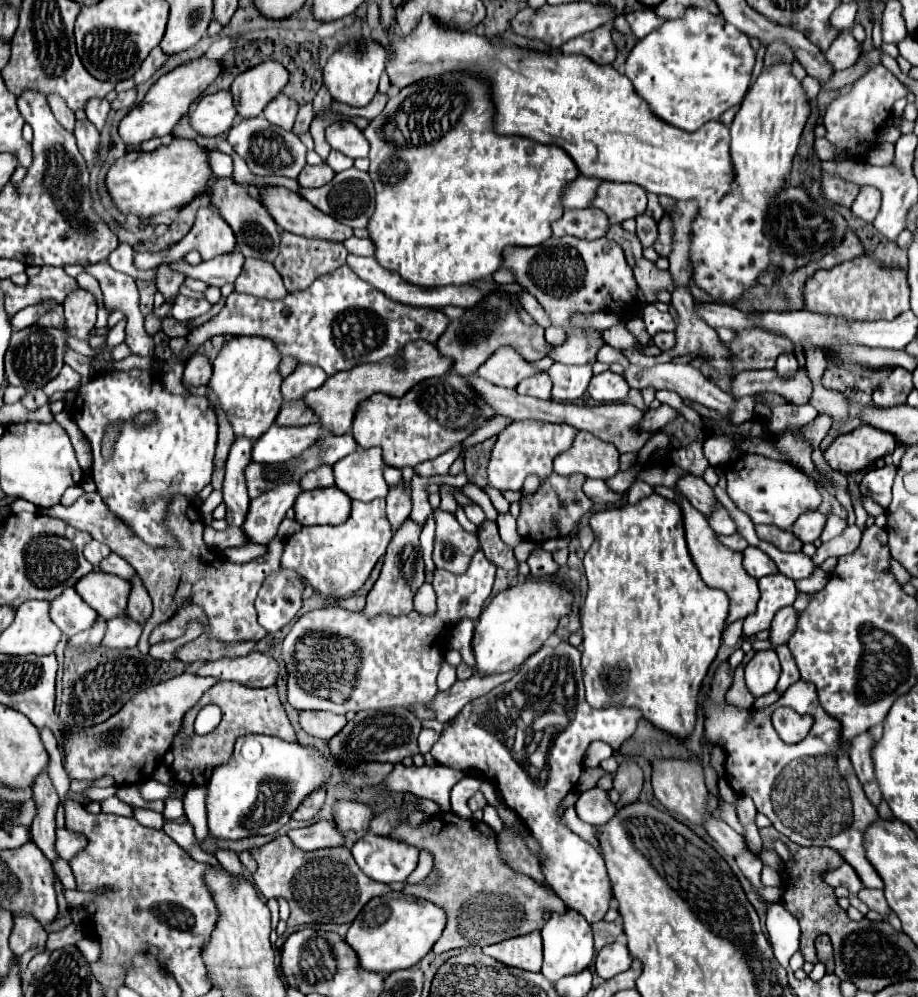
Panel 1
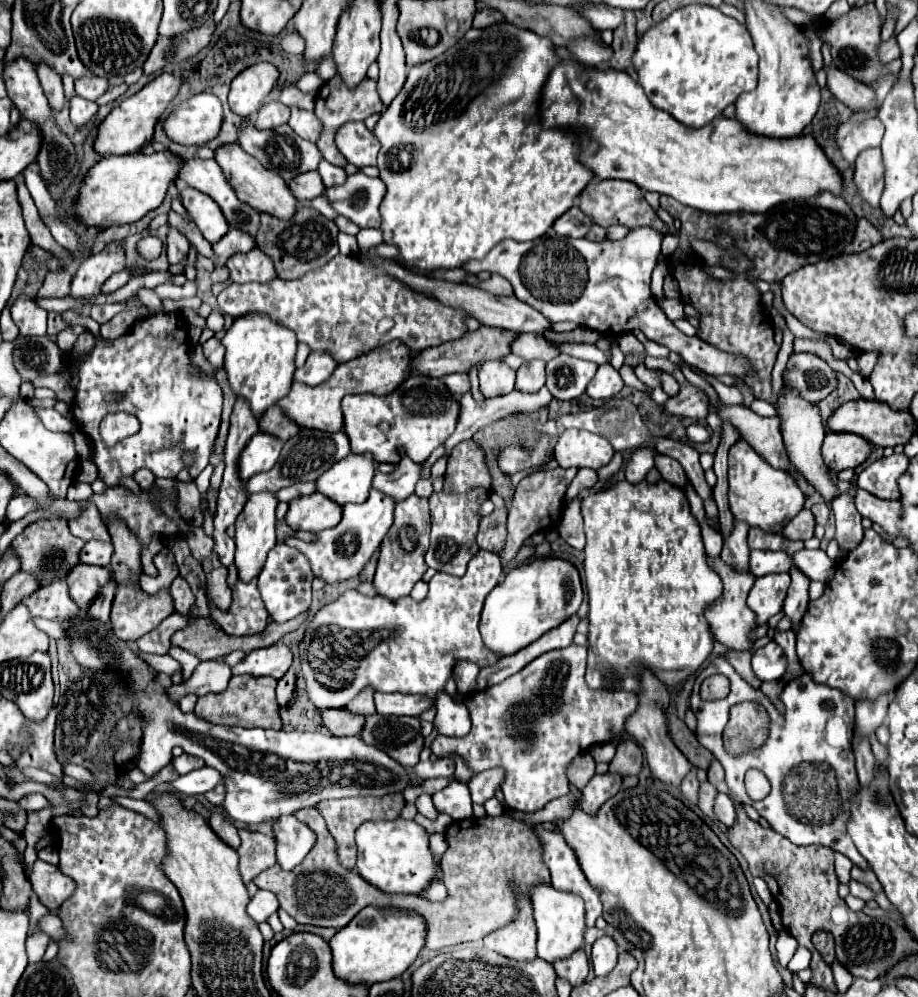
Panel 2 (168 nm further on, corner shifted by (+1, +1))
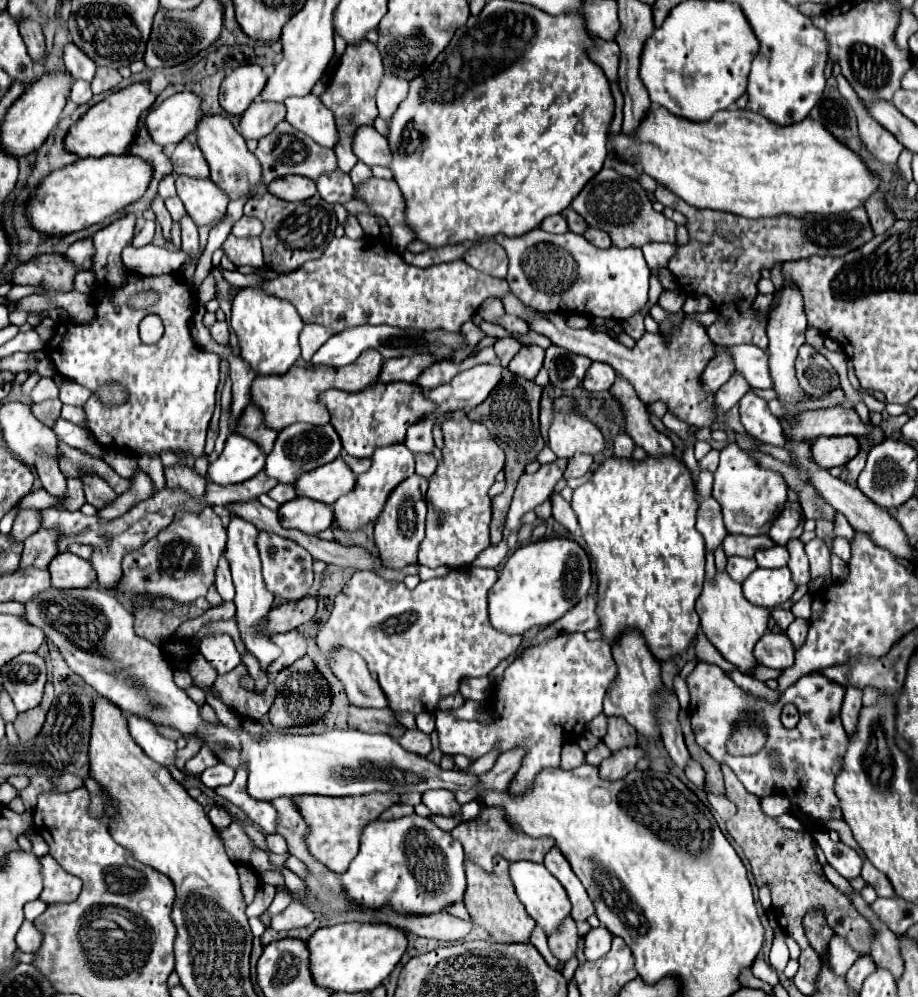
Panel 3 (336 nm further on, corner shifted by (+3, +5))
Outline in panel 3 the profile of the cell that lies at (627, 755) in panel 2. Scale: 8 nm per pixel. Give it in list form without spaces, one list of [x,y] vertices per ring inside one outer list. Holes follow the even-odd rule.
[[[608,717],[608,731],[604,735],[604,743],[610,747],[610,751],[618,751],[622,747],[632,747],[636,745],[636,729],[628,725],[622,717]]]

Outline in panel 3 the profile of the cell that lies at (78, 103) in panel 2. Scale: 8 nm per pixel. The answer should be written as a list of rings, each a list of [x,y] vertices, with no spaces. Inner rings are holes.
[[[74,81],[72,85],[72,93],[70,93],[70,99],[76,103],[76,105],[84,105],[92,99],[92,91],[90,91],[90,83],[88,81]]]

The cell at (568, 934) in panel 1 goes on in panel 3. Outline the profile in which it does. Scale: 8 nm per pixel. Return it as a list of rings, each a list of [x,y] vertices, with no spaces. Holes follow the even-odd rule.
[[[512,861],[510,863],[510,881],[518,893],[518,899],[524,903],[528,915],[546,931],[552,933],[558,929],[562,919],[570,915],[570,901],[560,885],[560,881],[542,865],[542,863],[532,863],[532,861]]]

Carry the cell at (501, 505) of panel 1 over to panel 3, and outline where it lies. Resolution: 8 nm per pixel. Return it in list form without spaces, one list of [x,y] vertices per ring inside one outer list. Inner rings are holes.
[[[452,411],[442,423],[444,449],[436,473],[430,477],[426,493],[428,517],[426,537],[420,543],[418,563],[426,567],[466,567],[480,551],[490,545],[490,497],[488,489],[494,485],[498,471],[504,467],[504,451],[490,437],[484,423],[470,421],[466,411]]]

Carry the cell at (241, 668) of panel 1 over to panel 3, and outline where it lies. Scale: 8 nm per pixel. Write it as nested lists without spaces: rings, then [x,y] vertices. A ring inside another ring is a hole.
[[[288,631],[288,633],[278,633],[272,637],[274,643],[282,649],[282,655],[268,667],[268,673],[278,673],[284,667],[292,665],[296,659],[306,655],[306,639],[300,631]]]

